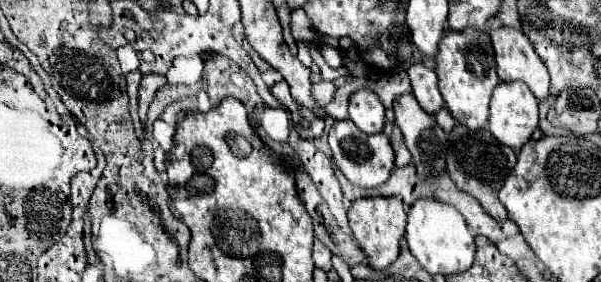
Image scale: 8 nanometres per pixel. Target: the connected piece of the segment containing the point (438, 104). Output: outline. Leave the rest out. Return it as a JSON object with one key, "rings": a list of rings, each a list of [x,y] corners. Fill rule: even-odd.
{"rings":[[[413,64],[407,70],[409,78],[411,78],[411,86],[413,86],[413,94],[417,98],[417,102],[421,104],[421,108],[427,114],[435,114],[443,108],[443,98],[441,92],[437,88],[437,76],[431,68],[427,68],[425,64]]]}

